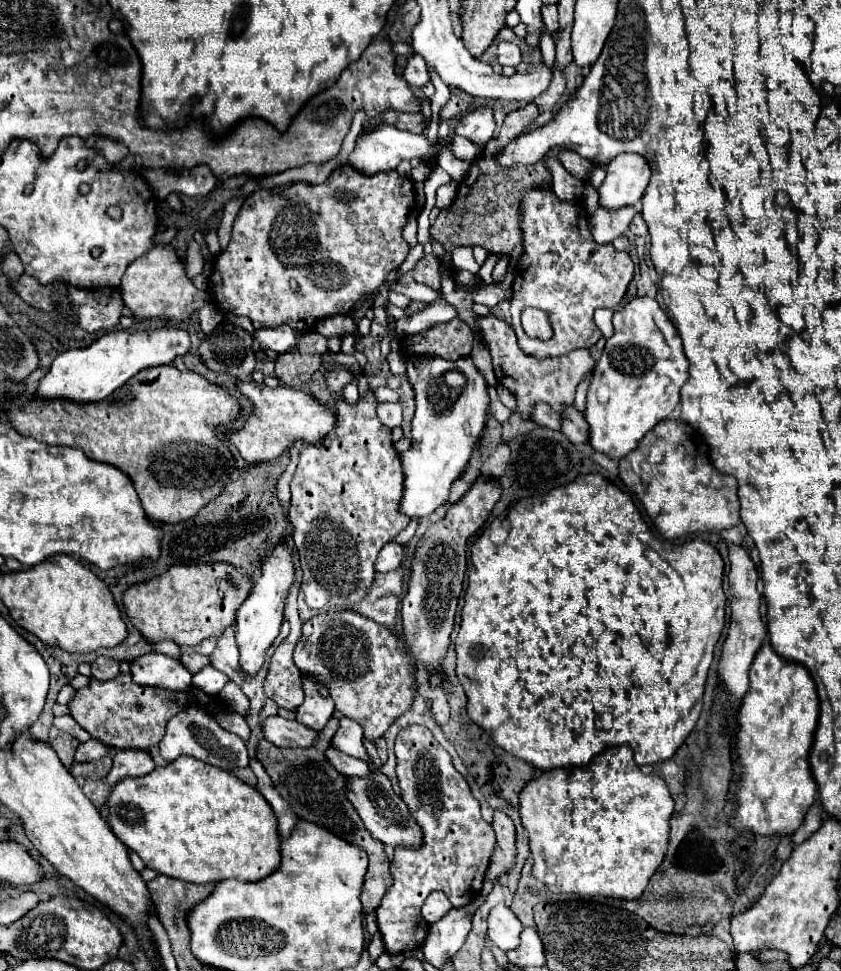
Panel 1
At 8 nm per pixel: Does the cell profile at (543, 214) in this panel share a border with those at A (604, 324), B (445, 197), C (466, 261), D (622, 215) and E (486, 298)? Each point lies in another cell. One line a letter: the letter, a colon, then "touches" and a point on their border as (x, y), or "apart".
A: touches (595, 321)
B: apart
C: apart
D: touches (593, 235)
E: touches (512, 283)

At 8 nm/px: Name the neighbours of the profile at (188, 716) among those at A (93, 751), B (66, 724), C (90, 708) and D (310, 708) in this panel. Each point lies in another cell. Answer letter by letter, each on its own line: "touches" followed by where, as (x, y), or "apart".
A: apart
B: apart
C: touches (175, 714)
D: apart

